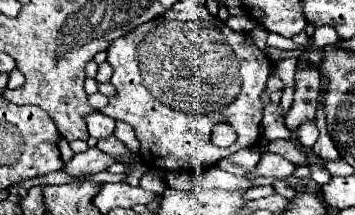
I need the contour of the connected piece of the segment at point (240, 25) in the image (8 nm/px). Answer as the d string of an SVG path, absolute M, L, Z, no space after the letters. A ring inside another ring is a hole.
M229 17L227 21L225 21L231 29L235 29L235 31L245 31L245 33L249 33L253 27L255 27L255 21L251 21L249 17Z

